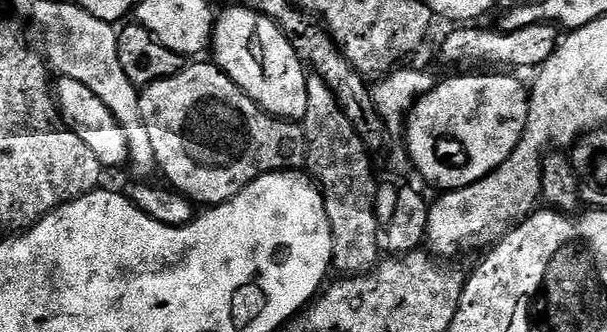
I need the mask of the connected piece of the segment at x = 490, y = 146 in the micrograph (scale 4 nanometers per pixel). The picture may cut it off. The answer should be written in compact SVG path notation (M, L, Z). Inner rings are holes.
M501 73L505 75L457 75L454 79L445 79L438 82L436 85L413 104L413 110L409 113L407 120L407 142L409 144L409 157L412 166L417 167L417 171L429 183L434 183L435 186L441 187L442 192L454 191L460 187L471 185L475 181L479 181L483 177L487 177L499 165L503 165L503 161L507 161L507 157L515 149L515 145L519 145L519 137L523 137L523 129L527 125L527 117L529 116L529 91L517 79L512 79L512 74ZM441 135L457 135L457 139L461 139L461 143L465 143L465 147L469 147L469 163L445 163L445 159L437 159L437 139L441 139Z

